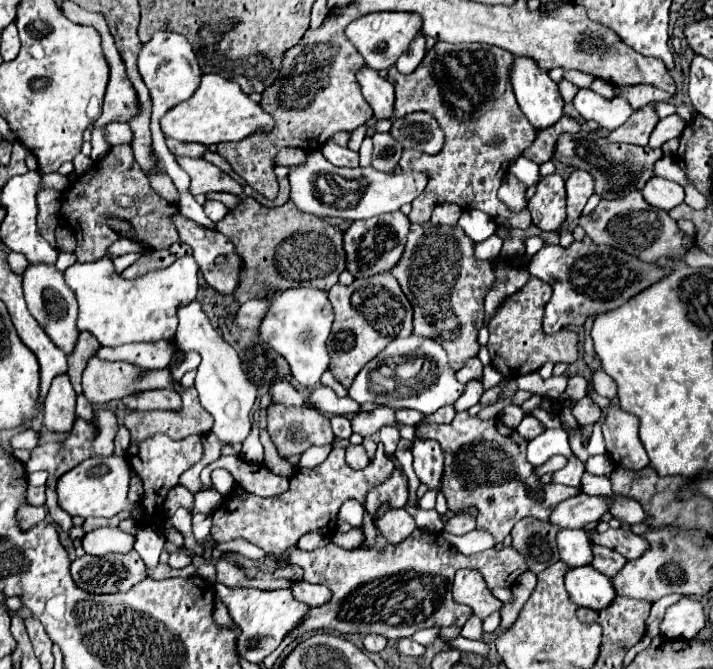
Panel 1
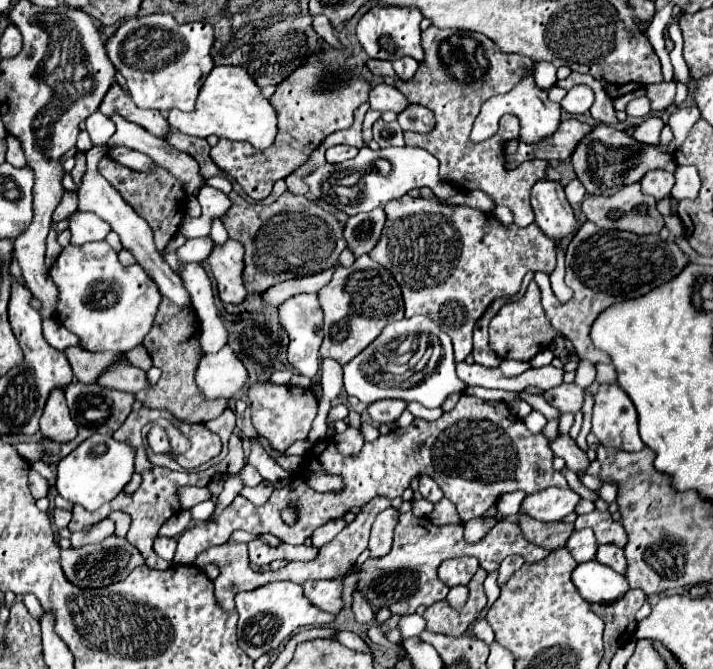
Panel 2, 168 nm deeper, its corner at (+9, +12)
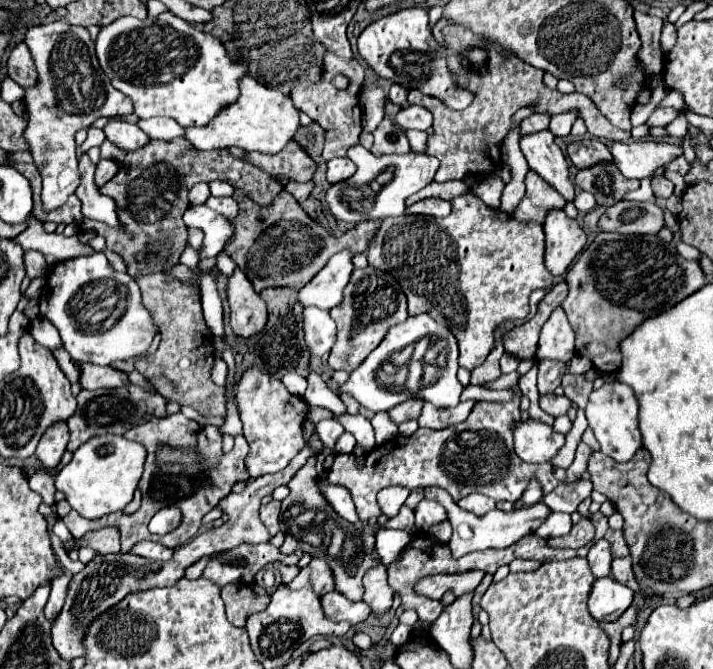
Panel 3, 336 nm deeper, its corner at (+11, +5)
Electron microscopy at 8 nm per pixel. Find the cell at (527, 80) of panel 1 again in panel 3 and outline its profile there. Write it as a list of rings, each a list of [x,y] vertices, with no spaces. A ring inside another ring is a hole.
[[[549,131],[527,135],[521,139],[521,151],[529,163],[529,169],[543,177],[557,193],[567,201],[575,197],[575,185],[569,181],[569,165],[563,151],[555,145],[555,137]]]

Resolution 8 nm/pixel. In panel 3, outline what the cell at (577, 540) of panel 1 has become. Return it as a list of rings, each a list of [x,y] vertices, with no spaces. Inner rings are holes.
[[[605,539],[595,541],[595,545],[591,547],[587,559],[589,559],[591,571],[593,571],[593,575],[597,579],[611,575],[611,561],[613,561],[613,557],[611,557],[611,547],[609,547],[609,543]]]

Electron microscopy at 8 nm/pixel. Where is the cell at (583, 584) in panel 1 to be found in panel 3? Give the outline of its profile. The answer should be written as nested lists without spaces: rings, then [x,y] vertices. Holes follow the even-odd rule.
[[[611,577],[597,579],[589,597],[589,611],[597,621],[615,621],[633,601],[633,591]]]

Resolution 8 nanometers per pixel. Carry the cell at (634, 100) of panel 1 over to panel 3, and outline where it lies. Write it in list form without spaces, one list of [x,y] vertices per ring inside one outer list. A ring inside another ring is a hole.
[[[657,109],[653,111],[653,115],[649,117],[649,125],[655,125],[655,127],[667,127],[679,113],[675,109]]]

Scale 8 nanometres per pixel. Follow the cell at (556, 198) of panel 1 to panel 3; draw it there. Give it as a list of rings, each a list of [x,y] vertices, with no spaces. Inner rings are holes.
[[[549,211],[543,229],[547,241],[545,267],[555,279],[559,279],[569,271],[573,259],[585,249],[587,235],[579,221],[569,219],[565,211]]]

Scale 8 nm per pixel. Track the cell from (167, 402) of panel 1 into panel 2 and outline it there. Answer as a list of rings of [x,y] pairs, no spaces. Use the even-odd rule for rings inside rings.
[[[131,364],[111,366],[107,372],[103,372],[103,376],[97,382],[103,388],[111,388],[111,390],[119,390],[119,392],[133,392],[133,394],[151,386],[145,370],[135,368]]]

